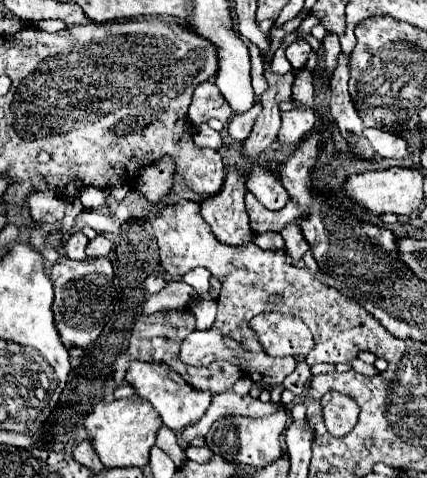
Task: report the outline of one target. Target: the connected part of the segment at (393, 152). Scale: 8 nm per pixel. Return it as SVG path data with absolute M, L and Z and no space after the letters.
M365 129L363 135L369 139L369 143L373 145L373 149L377 151L377 155L385 157L385 159L405 159L409 155L409 145L407 139L395 133L387 133L381 129Z

